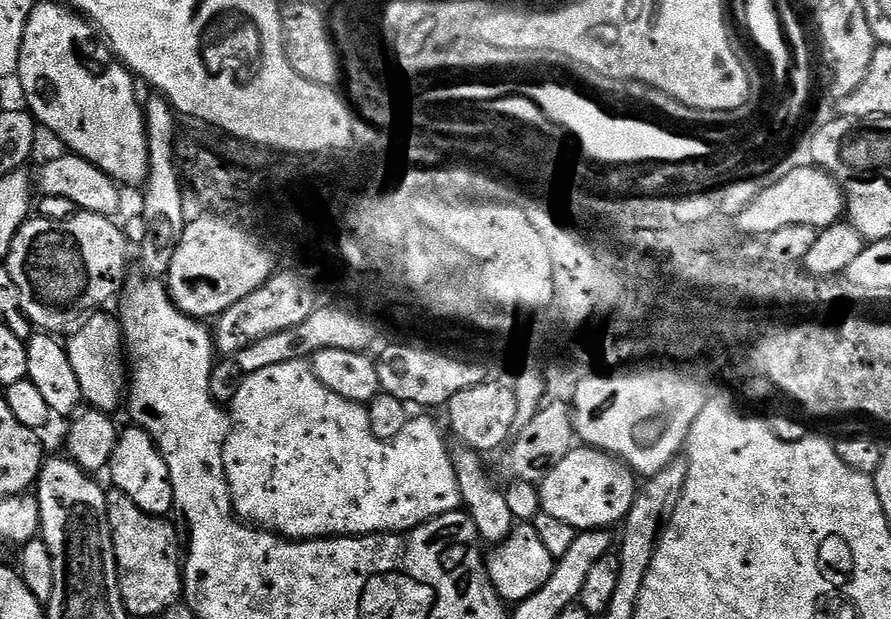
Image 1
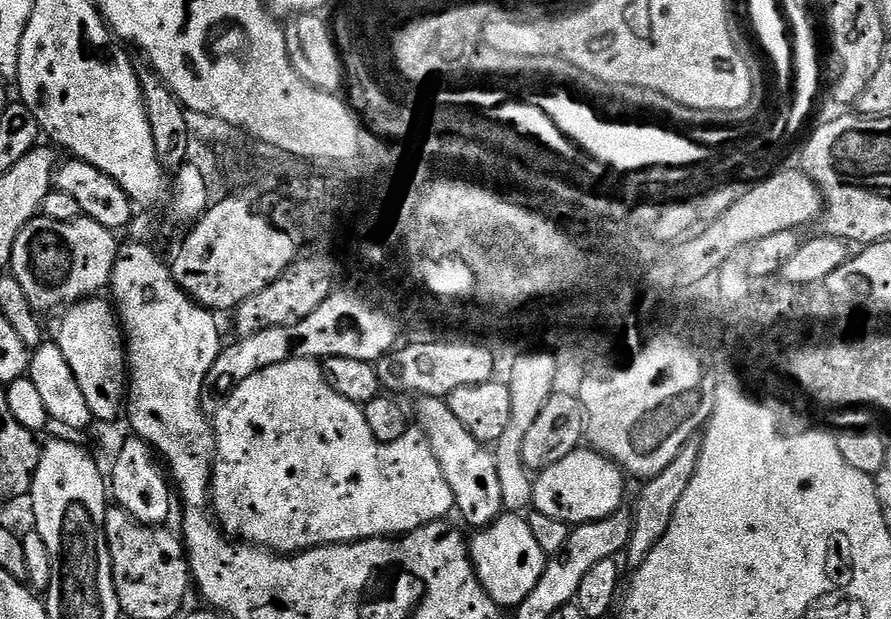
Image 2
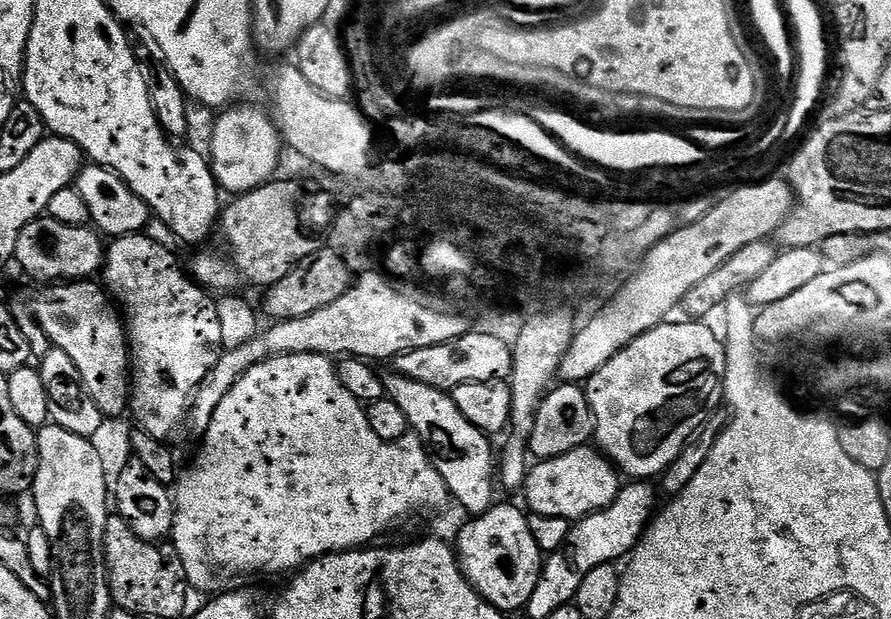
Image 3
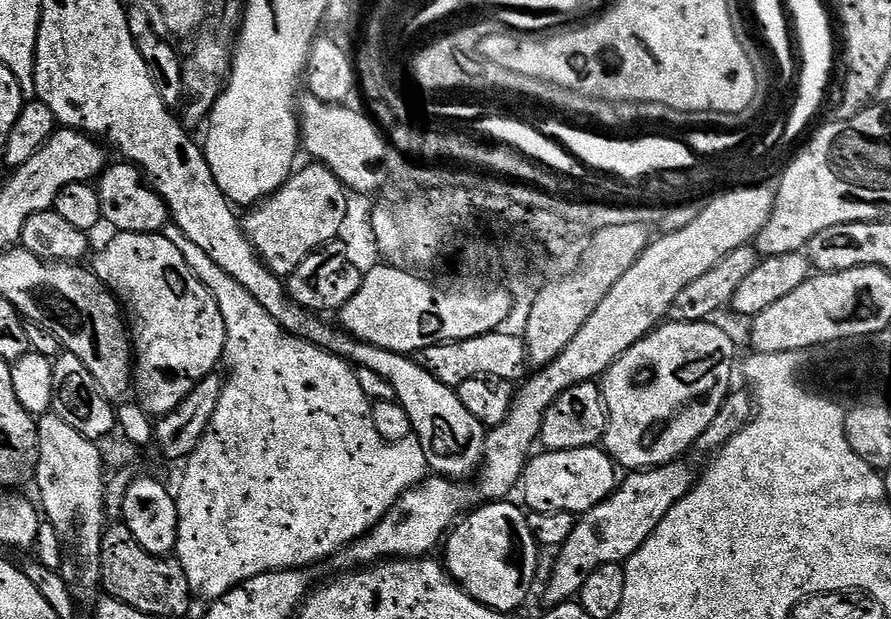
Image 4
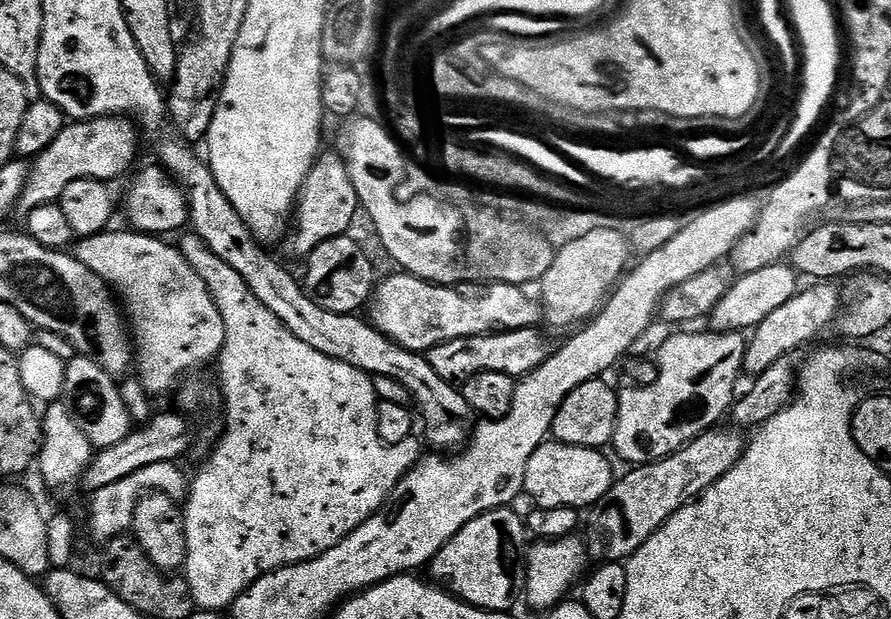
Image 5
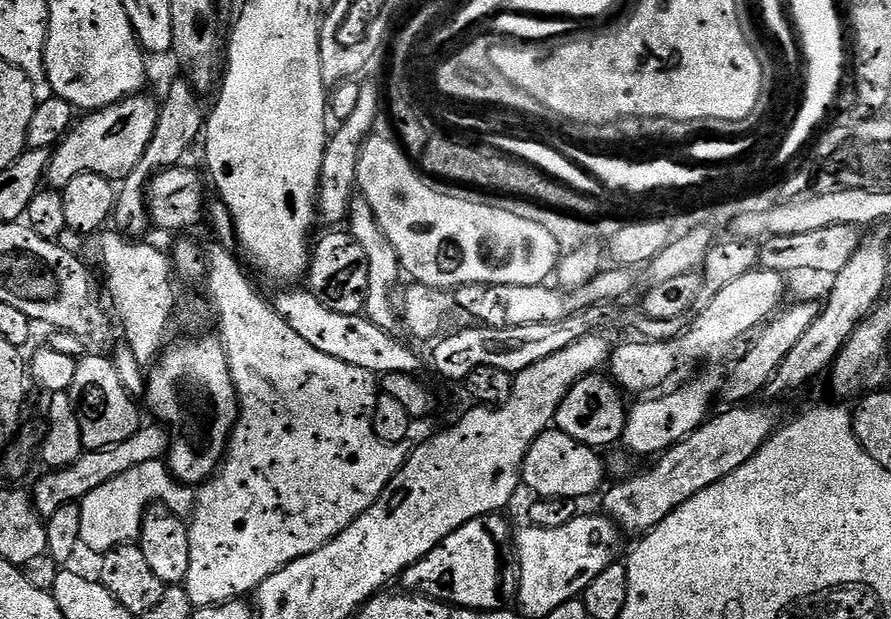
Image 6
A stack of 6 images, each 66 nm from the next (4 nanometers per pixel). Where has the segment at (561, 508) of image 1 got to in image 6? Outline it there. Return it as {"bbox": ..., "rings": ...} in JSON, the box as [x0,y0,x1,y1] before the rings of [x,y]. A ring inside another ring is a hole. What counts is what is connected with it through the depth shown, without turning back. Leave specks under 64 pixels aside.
{"bbox":[522,430,606,502],"rings":[[[559,430],[543,432],[530,446],[524,459],[522,484],[525,489],[536,492],[537,497],[566,498],[577,502],[591,492],[601,491],[600,483],[606,480],[606,464],[601,453],[588,448],[582,442],[570,438]]]}

